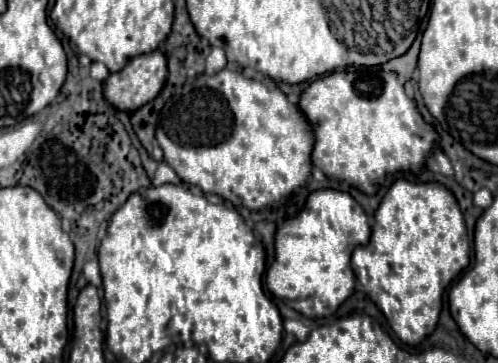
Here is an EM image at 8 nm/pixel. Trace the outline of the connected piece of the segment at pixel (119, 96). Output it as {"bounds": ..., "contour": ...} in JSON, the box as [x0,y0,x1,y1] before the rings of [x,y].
{"bounds":[103,50,167,112],"contour":[[[153,50],[149,54],[141,54],[135,56],[133,60],[127,62],[127,66],[119,72],[111,72],[105,82],[103,82],[103,96],[119,110],[125,112],[133,112],[137,108],[141,108],[143,104],[155,100],[155,96],[161,92],[163,84],[167,78],[167,60],[165,54],[161,50]]]}

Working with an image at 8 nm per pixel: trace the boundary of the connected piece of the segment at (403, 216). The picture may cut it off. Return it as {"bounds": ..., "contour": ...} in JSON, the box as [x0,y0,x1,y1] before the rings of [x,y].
{"bounds":[351,178,469,344],"contour":[[[397,178],[385,192],[379,208],[375,210],[375,224],[367,244],[357,246],[351,254],[351,268],[369,298],[387,316],[393,332],[405,344],[419,344],[429,336],[439,320],[441,296],[445,288],[469,266],[469,236],[465,230],[463,214],[455,196],[439,182],[411,182]]]}

